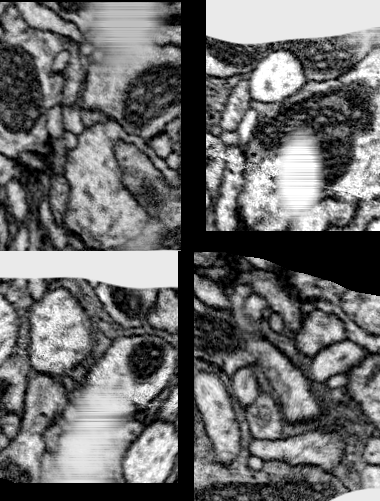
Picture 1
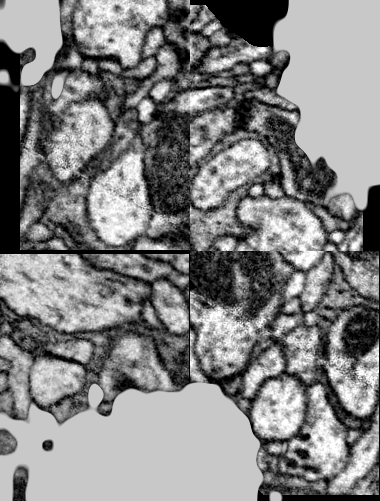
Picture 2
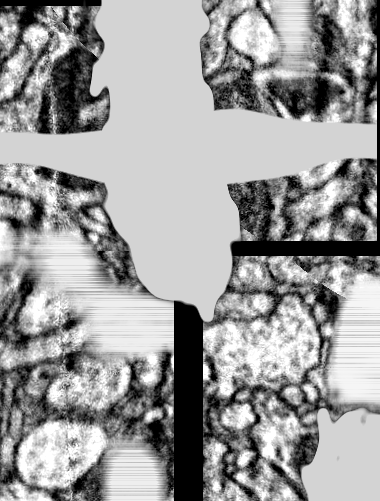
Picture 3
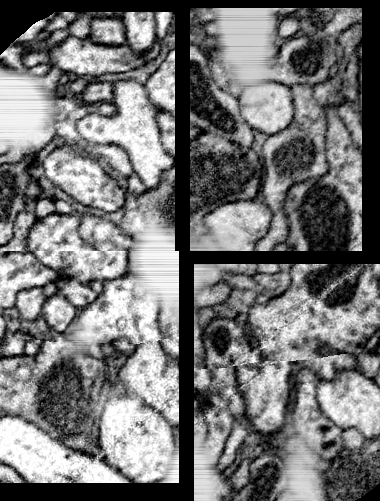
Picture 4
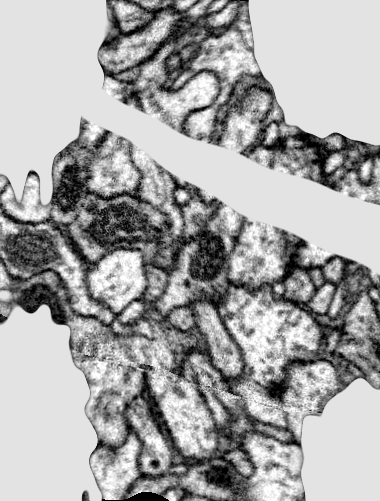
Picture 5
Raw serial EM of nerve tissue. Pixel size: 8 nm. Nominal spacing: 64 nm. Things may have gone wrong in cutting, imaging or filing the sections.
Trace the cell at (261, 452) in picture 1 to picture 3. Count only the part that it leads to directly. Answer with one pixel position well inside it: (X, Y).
(311, 106)

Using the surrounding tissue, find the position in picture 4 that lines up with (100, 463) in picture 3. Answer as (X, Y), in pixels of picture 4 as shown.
(101, 415)

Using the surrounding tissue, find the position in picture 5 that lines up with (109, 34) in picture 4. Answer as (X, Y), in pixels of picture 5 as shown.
(135, 23)

